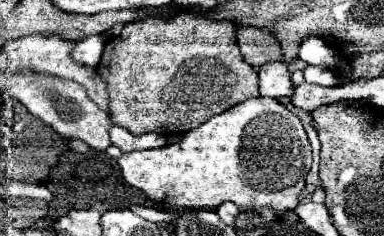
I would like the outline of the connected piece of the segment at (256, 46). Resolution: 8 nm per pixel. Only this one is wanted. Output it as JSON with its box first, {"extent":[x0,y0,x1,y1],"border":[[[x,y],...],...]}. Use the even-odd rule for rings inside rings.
{"extent":[237,26,283,68],"border":[[[253,26],[237,28],[237,44],[239,44],[241,56],[253,68],[263,66],[273,60],[283,60],[281,42],[277,42],[271,30],[261,30]]]}

